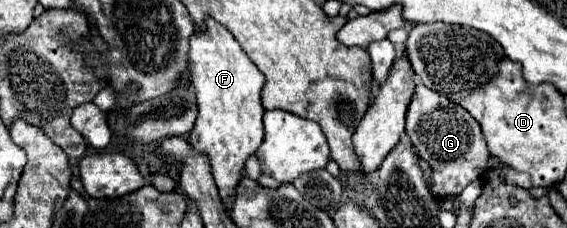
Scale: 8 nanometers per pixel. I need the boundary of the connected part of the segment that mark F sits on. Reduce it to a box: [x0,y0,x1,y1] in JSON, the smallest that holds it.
[188,18,264,208]

